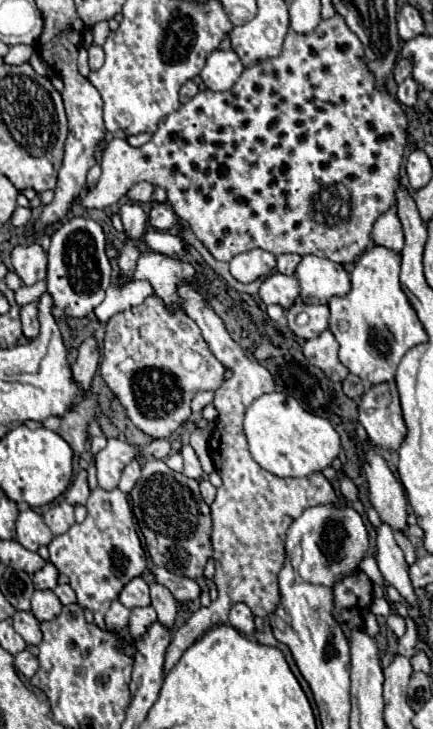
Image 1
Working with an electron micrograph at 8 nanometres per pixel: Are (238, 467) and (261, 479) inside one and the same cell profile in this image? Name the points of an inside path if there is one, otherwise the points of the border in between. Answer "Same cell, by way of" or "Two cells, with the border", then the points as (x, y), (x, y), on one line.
Same cell, by way of (247, 464)

